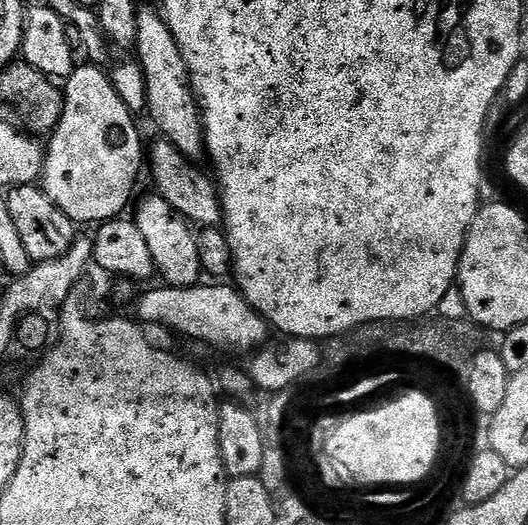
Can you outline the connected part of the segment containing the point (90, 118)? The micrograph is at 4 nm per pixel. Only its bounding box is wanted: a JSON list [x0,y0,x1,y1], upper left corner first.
[40,66,144,225]

